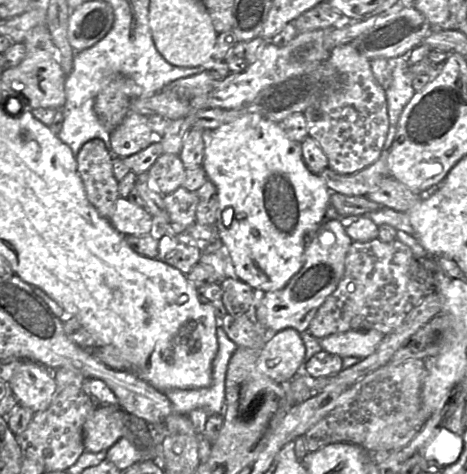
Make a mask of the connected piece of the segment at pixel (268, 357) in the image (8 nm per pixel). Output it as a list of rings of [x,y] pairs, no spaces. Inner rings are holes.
[[[285,328],[266,342],[257,360],[258,370],[278,383],[290,381],[302,371],[306,348],[300,332]]]

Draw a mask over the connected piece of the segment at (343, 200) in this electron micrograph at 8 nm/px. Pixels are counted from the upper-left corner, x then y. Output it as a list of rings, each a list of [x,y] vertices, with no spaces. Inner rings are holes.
[[[333,192],[330,197],[330,208],[327,211],[327,219],[328,218],[336,218],[337,215],[343,219],[353,219],[358,216],[366,216],[374,211],[377,211],[381,208],[388,208],[382,206],[370,199],[366,199],[366,197],[355,196],[355,195],[344,195],[341,193]]]

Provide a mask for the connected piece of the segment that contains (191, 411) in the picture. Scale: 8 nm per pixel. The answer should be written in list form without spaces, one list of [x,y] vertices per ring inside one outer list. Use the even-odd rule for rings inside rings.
[[[218,320],[217,340],[218,352],[212,365],[210,386],[165,391],[174,411],[189,416],[198,433],[204,431],[208,416],[223,413],[227,367],[231,356],[238,347],[224,332],[221,320]]]

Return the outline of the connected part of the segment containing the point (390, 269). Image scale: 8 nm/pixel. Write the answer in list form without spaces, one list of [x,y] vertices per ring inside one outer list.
[[[379,238],[367,242],[353,241],[346,255],[344,275],[334,292],[319,307],[308,332],[315,338],[322,338],[350,330],[377,330],[383,334],[394,330],[425,294],[410,278],[412,256],[411,249],[398,239],[392,242],[383,242]]]

